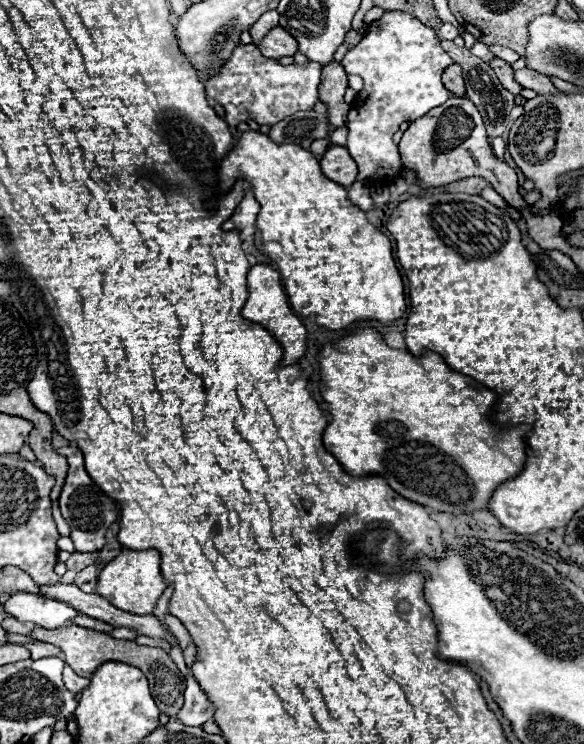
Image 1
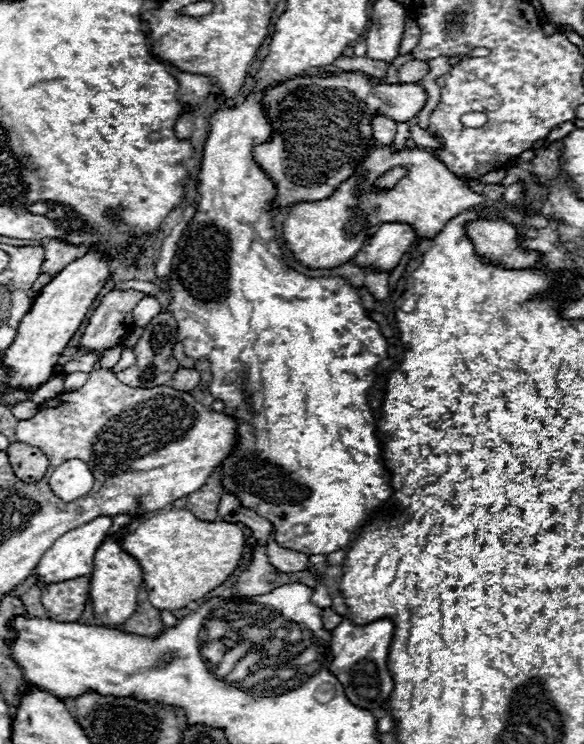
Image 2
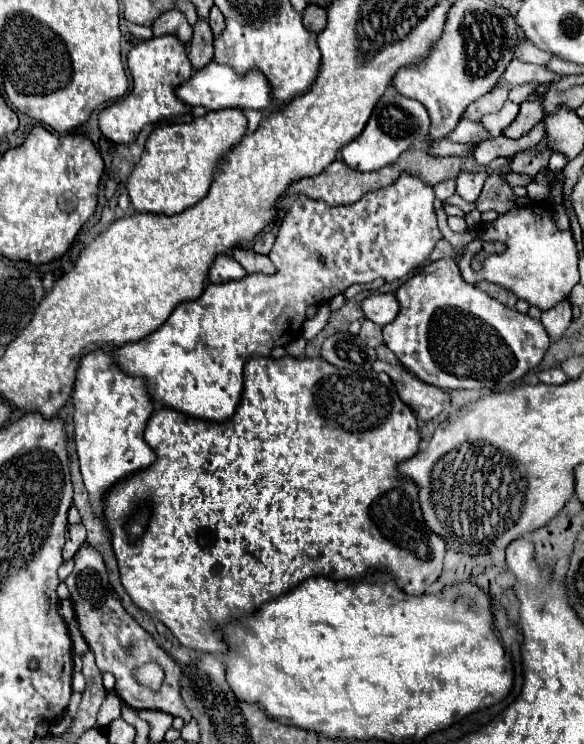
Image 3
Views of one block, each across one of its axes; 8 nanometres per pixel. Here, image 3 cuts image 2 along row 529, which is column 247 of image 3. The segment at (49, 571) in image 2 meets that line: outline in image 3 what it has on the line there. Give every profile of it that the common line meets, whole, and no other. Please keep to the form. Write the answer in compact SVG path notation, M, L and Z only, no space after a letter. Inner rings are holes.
M210 62L202 70L196 70L190 80L176 88L176 96L186 106L204 106L206 110L226 110L226 108L240 108L240 110L266 110L270 106L270 84L260 72L252 72L248 76L238 76L232 68L220 66Z

